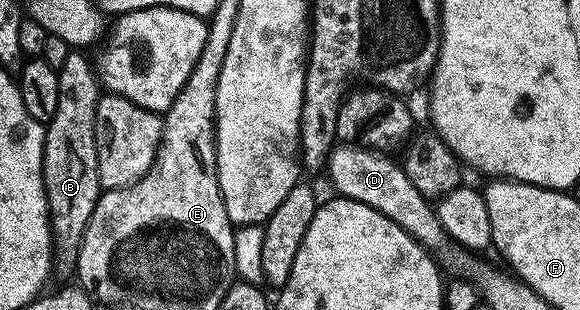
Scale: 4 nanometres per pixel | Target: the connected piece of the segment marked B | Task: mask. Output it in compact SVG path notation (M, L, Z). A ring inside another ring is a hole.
M72 52L59 69L58 110L46 128L45 192L54 232L54 274L57 279L66 280L62 282L71 281L77 273L80 246L104 191L99 182L96 146L96 110L102 97L102 87L93 63L90 64L85 56L82 52Z

